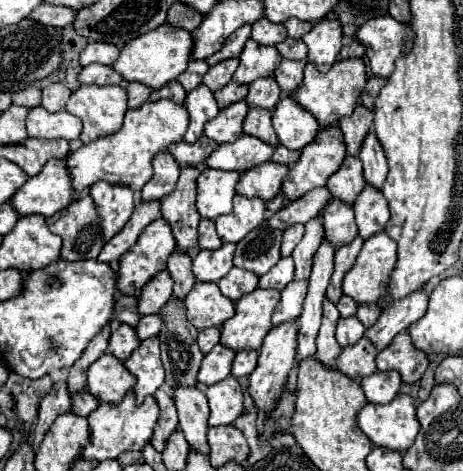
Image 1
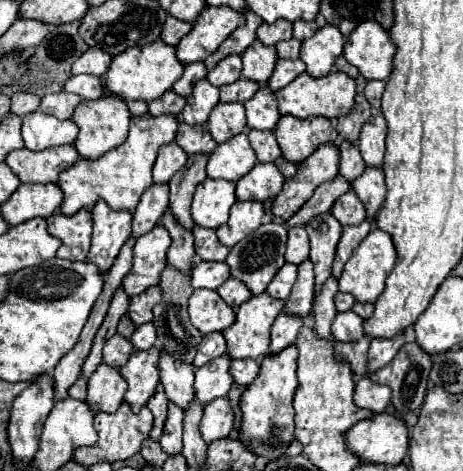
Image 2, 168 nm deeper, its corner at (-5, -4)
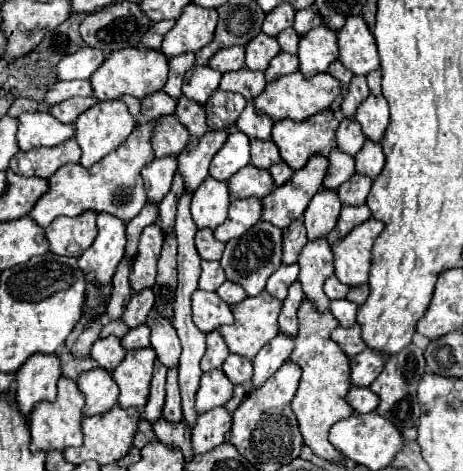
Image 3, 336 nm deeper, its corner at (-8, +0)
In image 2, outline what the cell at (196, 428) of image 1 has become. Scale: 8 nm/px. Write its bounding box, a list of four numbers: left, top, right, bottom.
[159,350,195,408]

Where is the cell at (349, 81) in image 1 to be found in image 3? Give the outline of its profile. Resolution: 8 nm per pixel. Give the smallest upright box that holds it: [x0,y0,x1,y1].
[254,72,342,122]

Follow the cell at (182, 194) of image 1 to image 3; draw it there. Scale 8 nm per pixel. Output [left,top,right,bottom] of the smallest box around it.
[178,130,228,192]

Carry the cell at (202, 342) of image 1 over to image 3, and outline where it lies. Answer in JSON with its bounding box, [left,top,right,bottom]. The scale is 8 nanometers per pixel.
[202,330,230,370]

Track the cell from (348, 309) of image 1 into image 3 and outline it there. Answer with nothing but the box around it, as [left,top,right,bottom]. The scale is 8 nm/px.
[324,276,350,300]

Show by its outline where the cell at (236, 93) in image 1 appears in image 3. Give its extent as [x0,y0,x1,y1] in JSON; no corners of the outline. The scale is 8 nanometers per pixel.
[220,68,266,100]

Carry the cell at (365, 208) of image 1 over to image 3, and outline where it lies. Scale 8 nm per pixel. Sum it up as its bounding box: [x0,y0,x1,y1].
[356,140,384,180]

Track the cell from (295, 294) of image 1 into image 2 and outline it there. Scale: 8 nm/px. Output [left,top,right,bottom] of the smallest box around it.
[267,314,303,356]

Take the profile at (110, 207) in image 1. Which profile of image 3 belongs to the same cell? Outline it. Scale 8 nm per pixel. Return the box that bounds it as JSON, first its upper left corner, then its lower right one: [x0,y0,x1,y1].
[78,212,126,330]

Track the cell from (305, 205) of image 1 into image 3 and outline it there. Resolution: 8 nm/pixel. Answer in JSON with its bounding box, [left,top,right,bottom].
[322,148,354,190]

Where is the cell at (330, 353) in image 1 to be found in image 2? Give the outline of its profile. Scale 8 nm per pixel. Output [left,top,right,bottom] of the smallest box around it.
[313,276,337,338]

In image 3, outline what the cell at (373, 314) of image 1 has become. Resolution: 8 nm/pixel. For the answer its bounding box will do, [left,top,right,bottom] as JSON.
[348,284,368,306]

